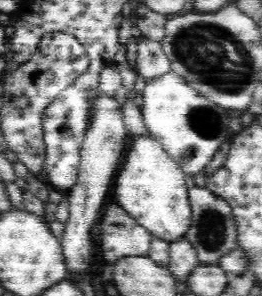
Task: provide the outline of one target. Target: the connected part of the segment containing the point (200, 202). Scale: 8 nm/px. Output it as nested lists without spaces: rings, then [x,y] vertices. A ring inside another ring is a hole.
[[[193,186],[188,189],[189,203],[192,216],[190,226],[184,237],[193,244],[199,261],[204,266],[217,266],[219,259],[237,248],[237,228],[231,206],[217,194],[209,191],[206,187]]]

